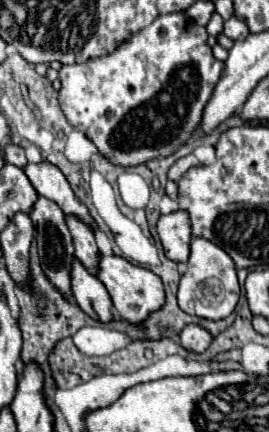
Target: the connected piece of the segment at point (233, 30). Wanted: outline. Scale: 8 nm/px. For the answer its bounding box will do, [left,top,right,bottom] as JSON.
[224,17,250,41]

